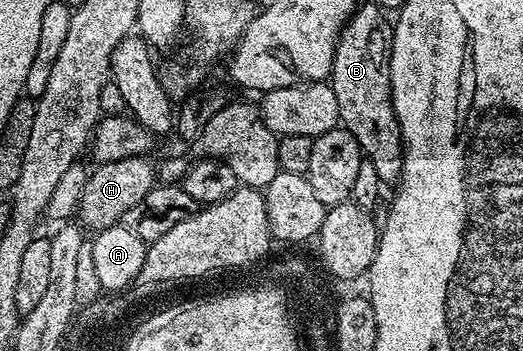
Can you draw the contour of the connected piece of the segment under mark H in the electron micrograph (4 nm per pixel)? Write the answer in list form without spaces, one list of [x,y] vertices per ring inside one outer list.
[[[130,157],[117,159],[113,163],[96,164],[88,172],[85,189],[81,193],[77,221],[84,230],[98,231],[120,224],[129,211],[129,207],[137,207],[145,195],[157,184],[157,169],[150,165],[147,157]]]

